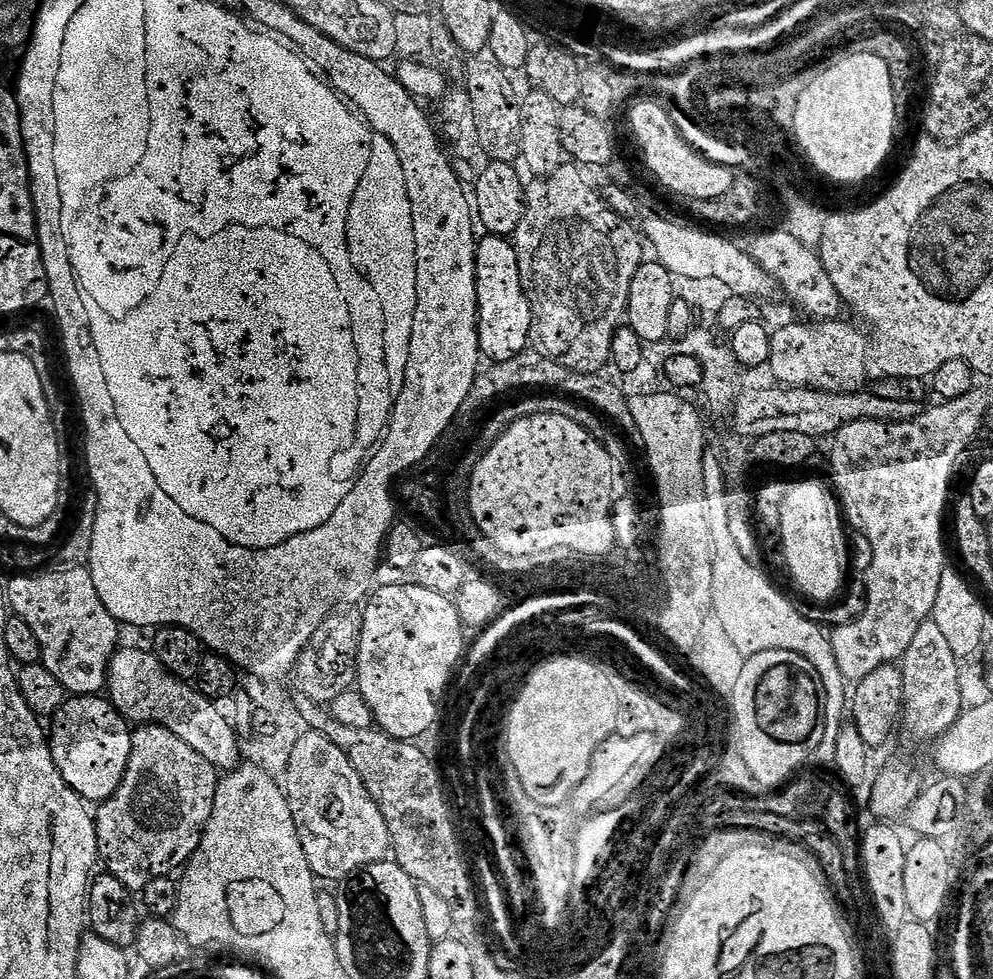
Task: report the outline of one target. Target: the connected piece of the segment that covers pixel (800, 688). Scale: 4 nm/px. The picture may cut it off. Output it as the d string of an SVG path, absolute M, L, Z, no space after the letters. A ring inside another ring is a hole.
M792 664L774 666L768 670L757 687L757 710L760 725L778 743L795 744L808 739L819 729L822 716L822 700L817 681L802 673L794 673ZM796 690L796 698L793 698Z

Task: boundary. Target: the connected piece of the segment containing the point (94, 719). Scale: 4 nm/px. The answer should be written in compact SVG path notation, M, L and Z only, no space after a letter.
M100 694L90 696L72 696L65 699L64 704L54 714L50 724L50 747L52 757L58 766L65 782L73 788L85 802L103 802L116 792L126 774L126 766L130 762L133 729L112 704L111 699Z

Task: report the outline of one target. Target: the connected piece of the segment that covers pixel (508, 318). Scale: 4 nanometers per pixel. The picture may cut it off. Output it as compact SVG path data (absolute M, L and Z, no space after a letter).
M488 234L476 245L476 314L480 350L489 361L513 358L529 347L532 304L523 292L520 264L511 239Z

